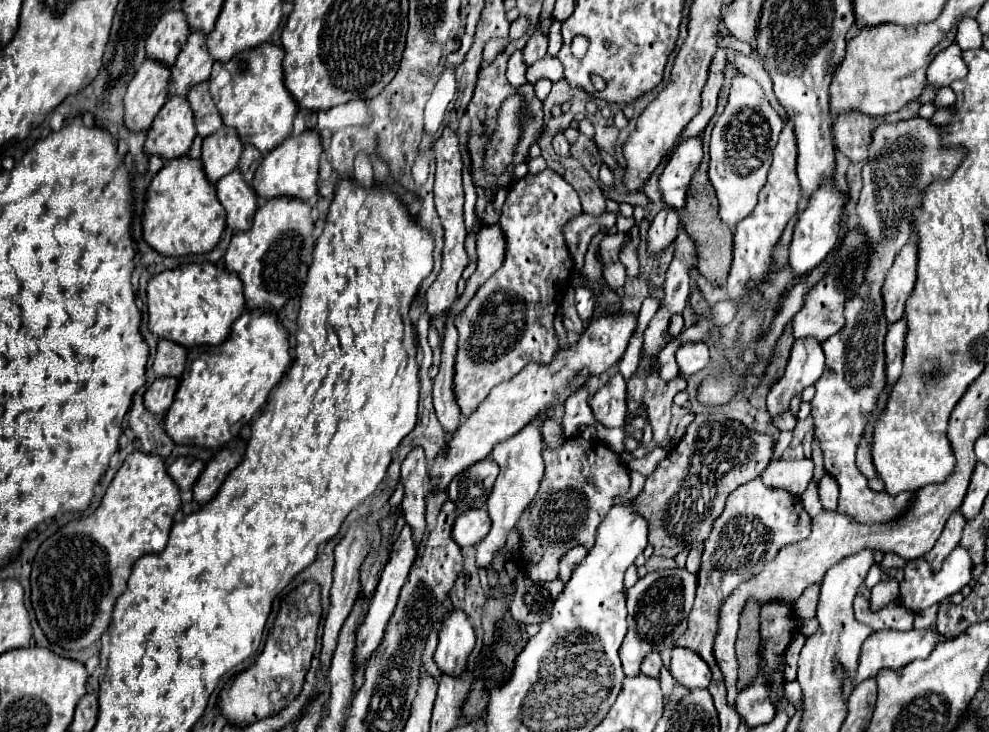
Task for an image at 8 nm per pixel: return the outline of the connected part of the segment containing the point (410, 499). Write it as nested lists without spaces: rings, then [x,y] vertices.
[[[412,449],[410,455],[402,463],[402,485],[404,485],[404,499],[402,499],[402,513],[412,529],[416,547],[422,547],[426,537],[426,491],[428,491],[428,469],[422,449]]]

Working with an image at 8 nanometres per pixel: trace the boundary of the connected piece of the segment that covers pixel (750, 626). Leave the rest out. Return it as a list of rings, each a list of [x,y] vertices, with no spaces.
[[[748,599],[742,615],[740,615],[740,631],[736,641],[736,657],[738,657],[738,689],[746,689],[758,675],[758,615],[760,603],[756,599]]]

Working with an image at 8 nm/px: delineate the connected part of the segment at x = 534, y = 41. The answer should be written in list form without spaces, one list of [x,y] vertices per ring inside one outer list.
[[[536,25],[534,31],[532,31],[530,41],[528,41],[526,47],[524,47],[524,65],[530,67],[530,65],[536,63],[538,59],[546,57],[546,47],[548,47],[548,39],[540,33],[540,29],[538,29],[538,25]]]

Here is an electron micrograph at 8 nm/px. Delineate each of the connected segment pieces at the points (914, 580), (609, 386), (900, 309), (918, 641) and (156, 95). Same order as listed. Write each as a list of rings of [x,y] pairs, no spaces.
[[[958,545],[950,553],[950,557],[946,557],[946,561],[938,571],[930,571],[930,565],[926,565],[924,557],[908,561],[904,567],[904,581],[900,583],[900,599],[910,611],[922,611],[944,601],[948,595],[958,593],[964,585],[970,583],[970,579],[972,579],[972,561],[968,557],[968,551]]]
[[[620,373],[612,375],[606,385],[602,385],[590,397],[590,409],[604,427],[624,427],[626,417],[626,381]]]
[[[908,241],[908,245],[904,245],[904,249],[900,249],[900,253],[896,255],[896,261],[884,279],[882,299],[888,323],[896,323],[904,317],[906,299],[916,283],[916,261],[918,247],[914,241]]]
[[[930,627],[924,631],[918,629],[910,629],[910,631],[898,631],[898,629],[882,629],[882,631],[874,631],[862,645],[862,653],[860,653],[860,665],[858,665],[858,673],[856,679],[847,682],[844,685],[842,694],[844,697],[849,698],[853,689],[858,683],[876,677],[882,669],[902,669],[908,663],[916,661],[916,659],[926,659],[934,645],[940,641],[940,635],[936,631],[932,631]]]
[[[144,61],[124,95],[124,125],[128,131],[148,131],[156,113],[168,99],[168,73],[152,61]]]

